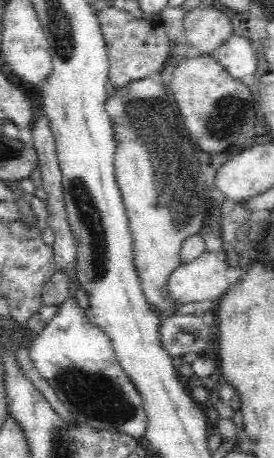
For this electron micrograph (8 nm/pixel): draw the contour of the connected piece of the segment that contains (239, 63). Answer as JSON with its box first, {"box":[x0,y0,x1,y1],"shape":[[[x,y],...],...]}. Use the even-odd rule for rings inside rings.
{"box":[210,35,257,89],"shape":[[[232,35],[224,44],[221,44],[210,55],[216,57],[232,77],[241,80],[249,88],[253,89],[257,82],[254,79],[256,66],[256,49],[244,36]]]}

